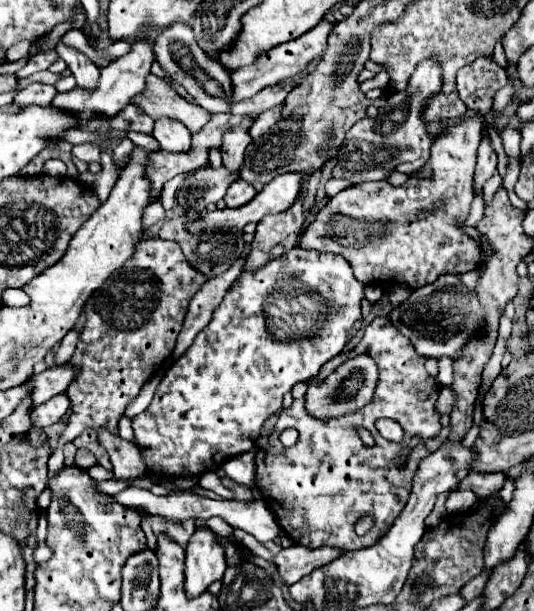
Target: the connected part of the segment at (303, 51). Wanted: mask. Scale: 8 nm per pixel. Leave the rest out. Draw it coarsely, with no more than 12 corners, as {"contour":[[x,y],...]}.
{"contour":[[330,21],[230,73],[232,101],[296,77],[326,49]]}

